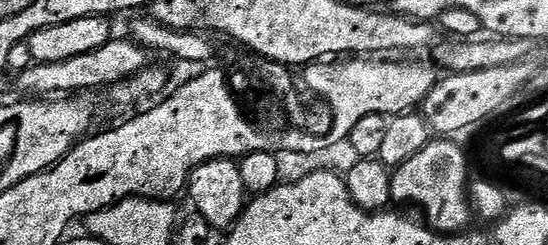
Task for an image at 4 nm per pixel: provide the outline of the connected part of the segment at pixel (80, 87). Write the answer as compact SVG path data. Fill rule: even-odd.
M133 38L111 39L100 49L92 49L92 53L84 53L81 57L70 57L68 61L55 63L35 63L33 67L21 72L17 76L18 87L27 91L30 97L54 97L57 91L70 91L66 93L82 93L78 91L94 91L97 87L109 89L116 83L122 83L139 75L148 66L148 51L141 43L134 42Z

